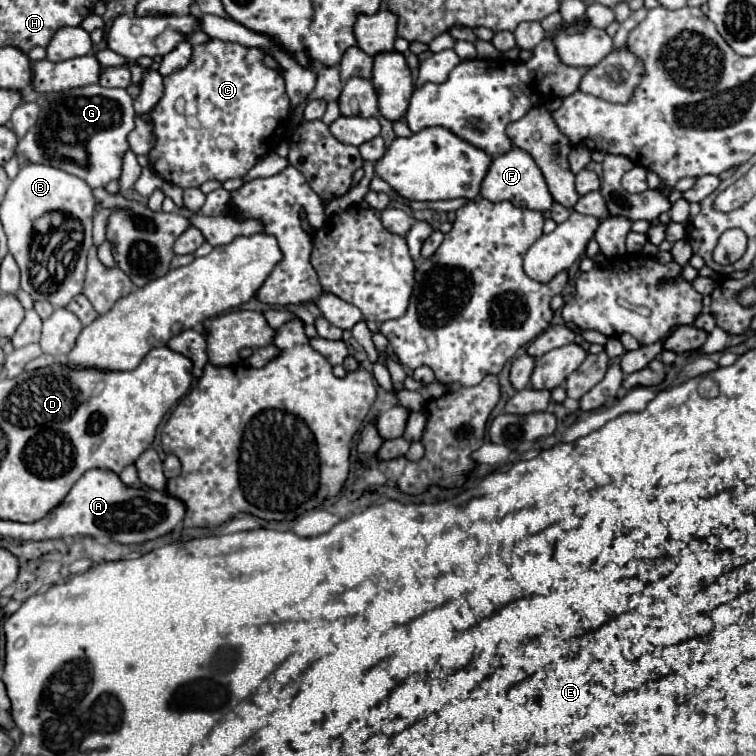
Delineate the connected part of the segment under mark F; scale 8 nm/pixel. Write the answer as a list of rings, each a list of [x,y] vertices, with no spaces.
[[[511,147],[507,153],[493,157],[489,171],[481,183],[481,197],[489,199],[493,203],[511,201],[517,207],[527,207],[533,211],[547,211],[553,205],[553,197],[547,189],[547,183],[543,179],[541,169],[533,161],[533,157],[519,147]]]

